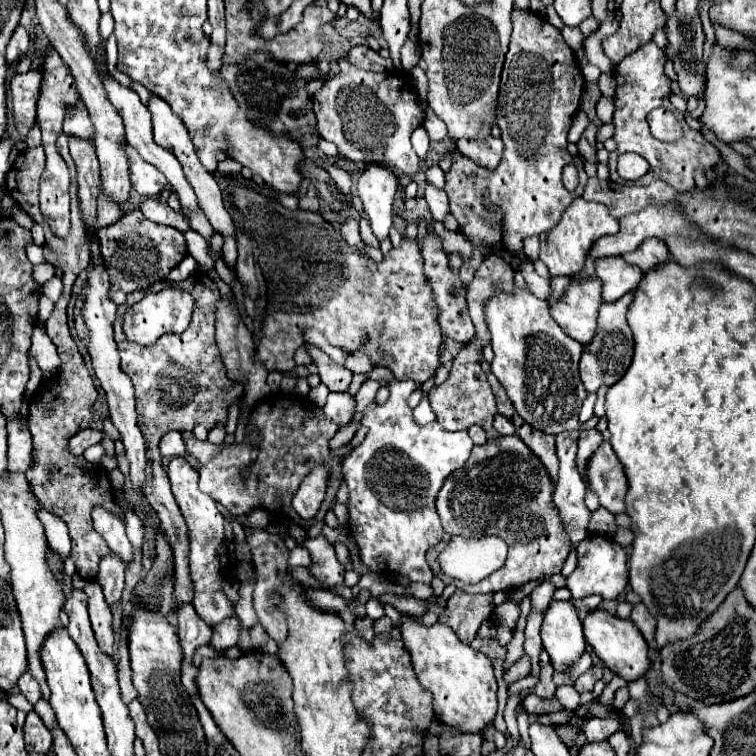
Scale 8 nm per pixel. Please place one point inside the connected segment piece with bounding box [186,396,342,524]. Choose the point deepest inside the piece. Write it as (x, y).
(290, 439)

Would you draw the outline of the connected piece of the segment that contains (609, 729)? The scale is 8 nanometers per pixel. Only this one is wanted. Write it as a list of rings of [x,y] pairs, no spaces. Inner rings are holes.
[[[584,718],[580,730],[582,730],[582,734],[584,734],[586,740],[594,742],[594,740],[606,740],[610,734],[618,732],[620,724],[616,720],[610,720],[610,718],[604,718],[604,720],[600,720],[600,718],[586,720]]]

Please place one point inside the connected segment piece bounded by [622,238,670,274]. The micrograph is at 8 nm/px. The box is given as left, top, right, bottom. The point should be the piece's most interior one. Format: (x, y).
(652, 253)

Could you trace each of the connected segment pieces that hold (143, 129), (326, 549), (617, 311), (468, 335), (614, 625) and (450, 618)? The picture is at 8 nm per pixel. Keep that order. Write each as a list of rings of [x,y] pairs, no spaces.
[[[102,78],[102,82],[104,82],[104,88],[108,90],[108,98],[110,98],[112,106],[116,106],[116,110],[120,110],[120,116],[124,118],[124,130],[126,130],[128,144],[130,144],[134,150],[138,150],[138,154],[140,154],[140,158],[142,158],[144,162],[154,164],[154,166],[168,178],[168,182],[174,186],[174,190],[176,190],[176,194],[178,194],[178,200],[180,200],[180,204],[182,204],[182,214],[188,216],[188,220],[190,220],[190,228],[196,230],[196,232],[200,232],[200,234],[210,242],[210,236],[214,234],[214,232],[212,232],[212,226],[210,226],[210,222],[204,218],[204,214],[200,214],[200,208],[196,206],[194,190],[192,190],[192,186],[188,186],[180,162],[176,160],[176,156],[168,154],[168,150],[160,148],[160,146],[152,140],[152,122],[150,122],[150,112],[148,112],[148,108],[140,102],[138,94],[136,94],[132,88],[122,86],[122,84],[118,84],[118,82],[112,80],[112,78],[106,78],[106,80]]]
[[[320,534],[315,538],[308,538],[302,546],[312,556],[312,564],[308,566],[308,570],[318,582],[326,584],[328,588],[334,588],[344,582],[344,566],[338,562],[334,546],[326,540],[326,536]]]
[[[628,292],[624,298],[620,298],[612,304],[602,304],[600,306],[596,336],[588,346],[584,346],[584,356],[580,360],[580,378],[582,378],[584,388],[588,392],[598,392],[600,386],[616,384],[626,374],[626,370],[632,362],[634,336],[632,336],[632,330],[626,322],[626,312],[632,304],[632,298],[634,298],[634,292]]]
[[[438,236],[424,238],[422,256],[424,256],[424,274],[432,286],[432,292],[436,294],[436,302],[440,308],[440,330],[446,336],[450,336],[462,344],[470,342],[474,338],[474,324],[470,320],[468,306],[466,306],[466,290],[464,290],[464,284],[452,274],[450,264],[448,264],[448,254],[442,250],[442,242]]]
[[[592,610],[584,620],[584,634],[586,642],[592,646],[596,656],[620,678],[626,682],[634,682],[638,678],[644,678],[650,670],[650,656],[648,656],[648,644],[644,642],[640,630],[636,630],[634,622],[620,620],[604,610]]]
[[[456,590],[442,610],[438,622],[448,624],[464,644],[470,644],[476,638],[482,620],[492,616],[492,610],[492,594],[466,594]]]

